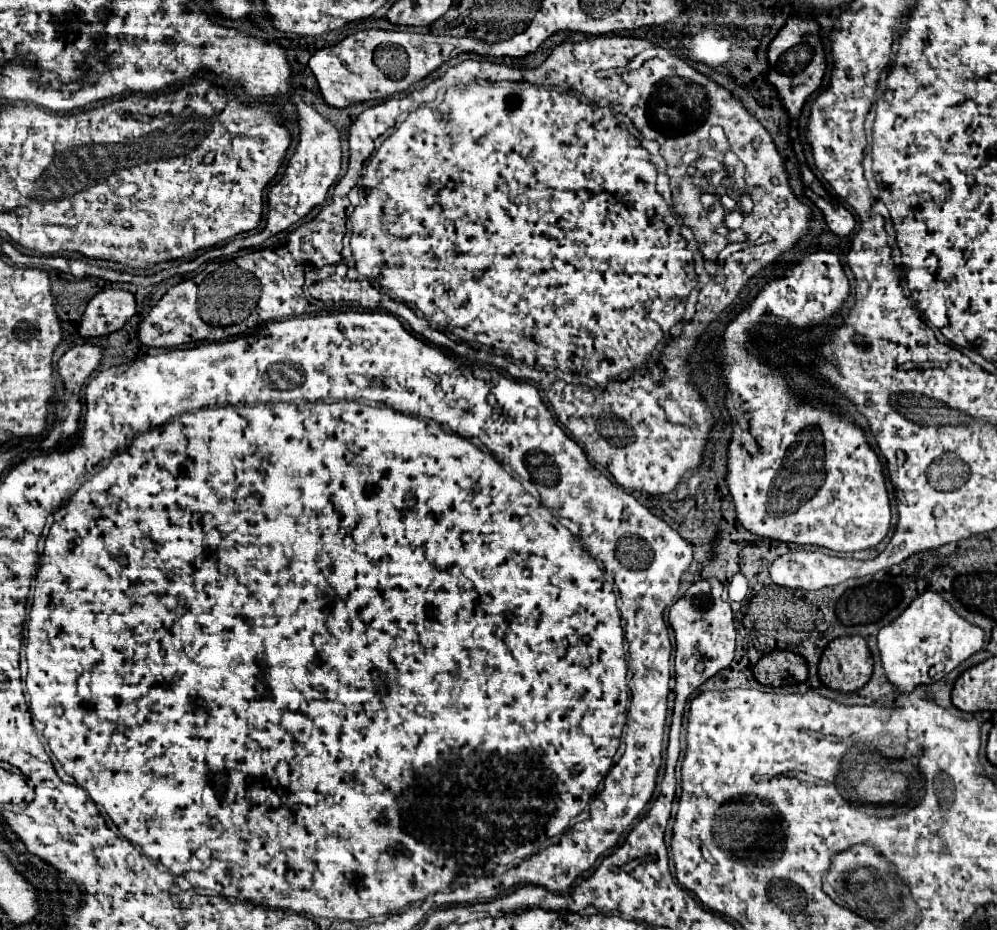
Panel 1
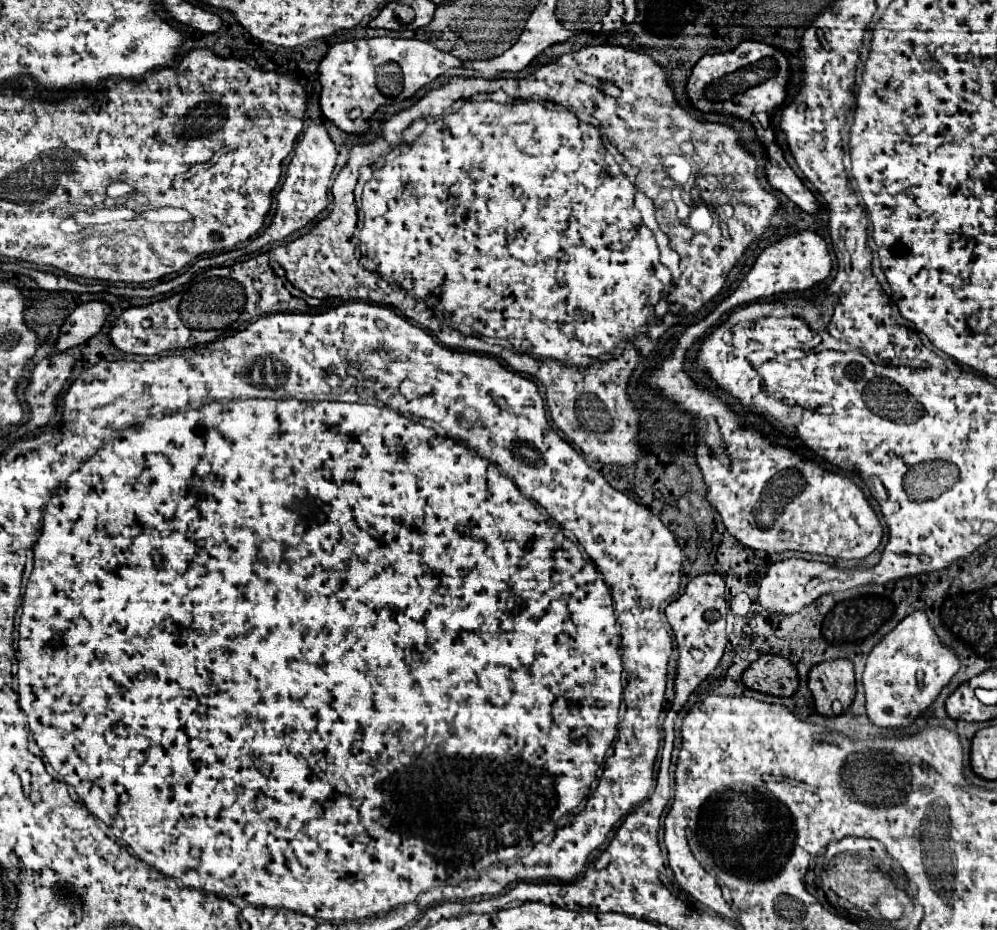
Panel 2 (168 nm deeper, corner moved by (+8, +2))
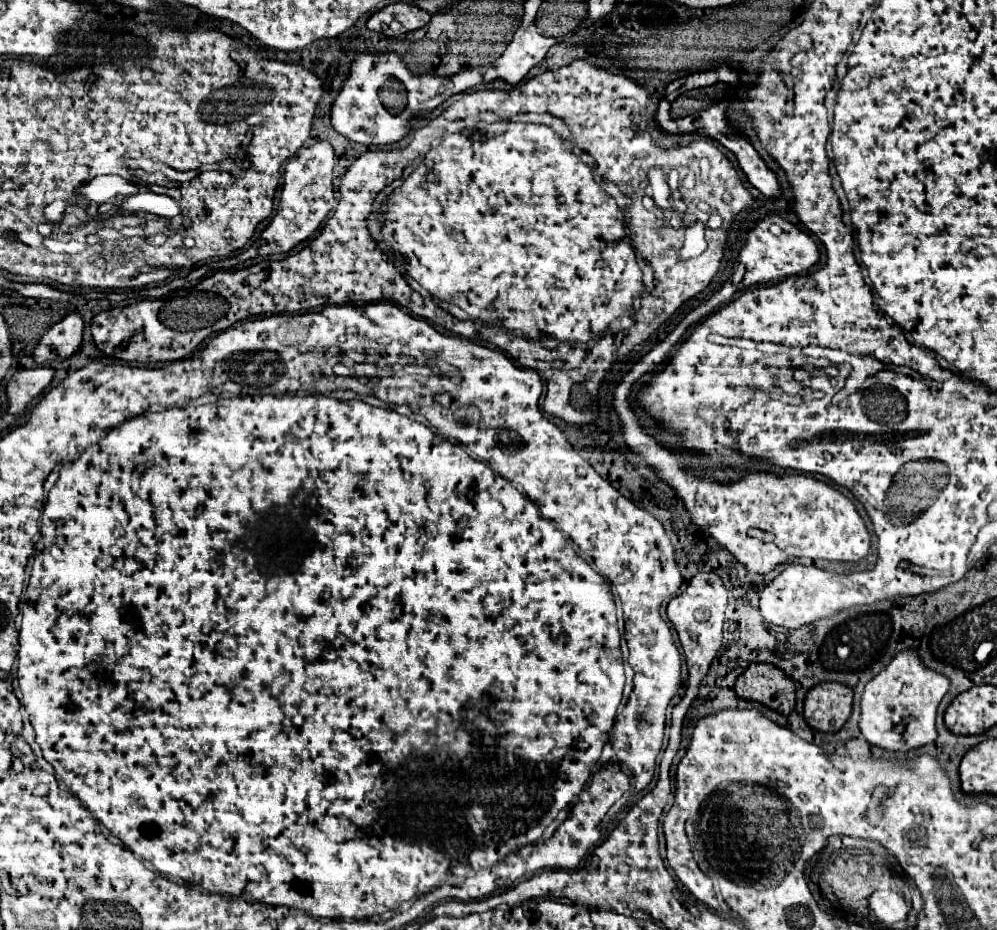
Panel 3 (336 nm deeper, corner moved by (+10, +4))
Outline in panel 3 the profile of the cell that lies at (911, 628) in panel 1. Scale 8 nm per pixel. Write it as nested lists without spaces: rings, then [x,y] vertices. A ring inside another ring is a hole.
[[[912,647],[898,651],[890,663],[864,687],[860,715],[862,735],[870,745],[878,745],[890,751],[910,751],[926,743],[934,743],[936,709],[942,697],[948,693],[948,687],[948,677],[926,667]]]

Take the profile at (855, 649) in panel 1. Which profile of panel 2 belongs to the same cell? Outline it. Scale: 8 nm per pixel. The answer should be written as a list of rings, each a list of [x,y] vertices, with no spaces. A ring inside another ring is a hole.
[[[836,659],[828,663],[820,663],[810,671],[808,687],[814,697],[816,713],[824,717],[832,717],[832,703],[840,701],[842,711],[854,701],[856,683],[854,683],[854,667],[848,659]]]

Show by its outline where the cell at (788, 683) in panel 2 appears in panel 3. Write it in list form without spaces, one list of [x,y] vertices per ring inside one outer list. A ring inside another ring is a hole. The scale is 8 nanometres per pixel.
[[[750,663],[738,677],[734,689],[738,697],[768,705],[782,715],[788,715],[794,709],[794,681],[776,665]]]

